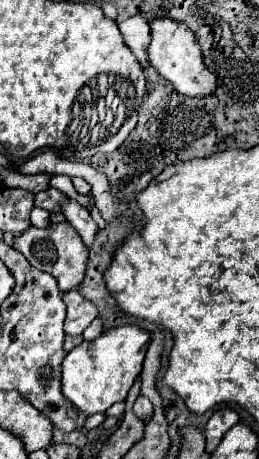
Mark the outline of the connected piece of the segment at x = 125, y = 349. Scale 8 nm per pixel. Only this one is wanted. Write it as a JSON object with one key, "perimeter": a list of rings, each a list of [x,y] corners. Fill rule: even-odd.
{"perimeter":[[[125,325],[109,329],[95,341],[83,341],[79,347],[67,353],[61,363],[61,391],[63,395],[85,415],[105,413],[117,401],[125,401],[135,377],[143,369],[143,359],[149,347],[149,333]]]}

